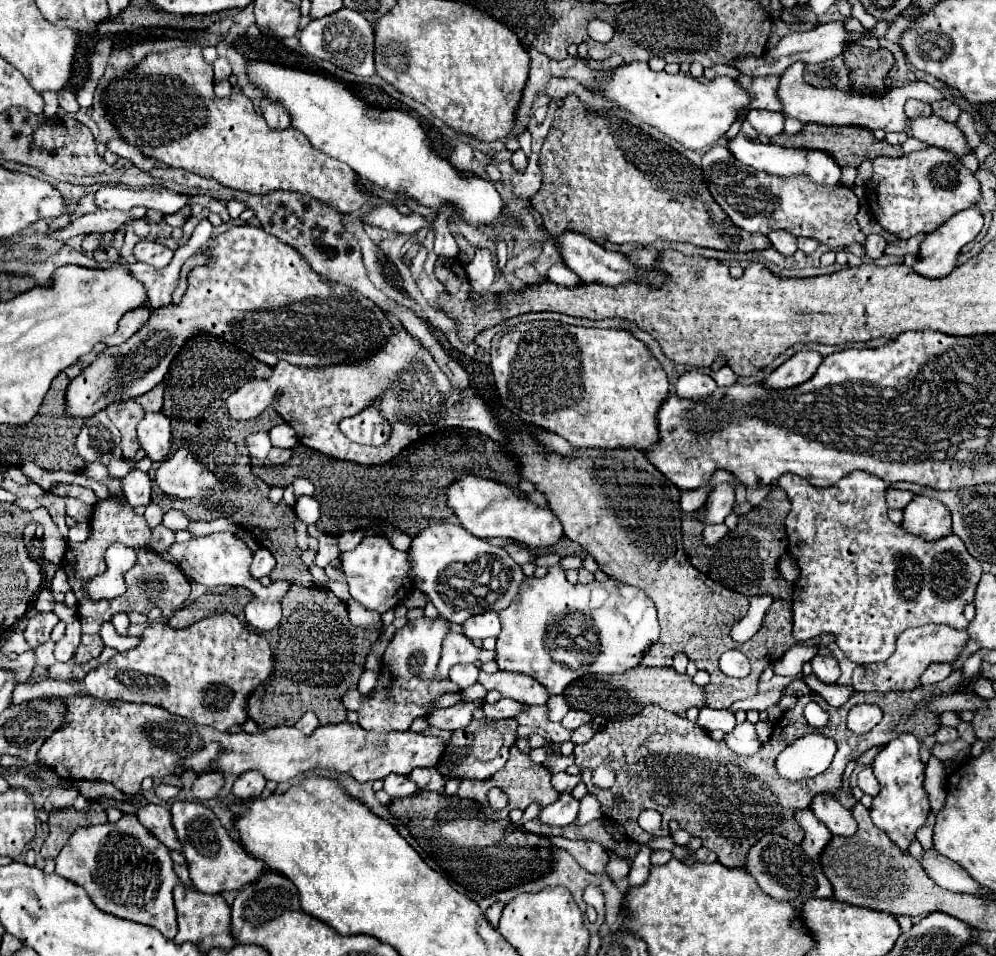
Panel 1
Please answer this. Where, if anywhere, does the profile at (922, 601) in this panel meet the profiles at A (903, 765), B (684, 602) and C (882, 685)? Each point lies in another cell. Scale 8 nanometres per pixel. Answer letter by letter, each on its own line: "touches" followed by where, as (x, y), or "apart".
A: apart
B: touches (792, 622)
C: touches (910, 628)

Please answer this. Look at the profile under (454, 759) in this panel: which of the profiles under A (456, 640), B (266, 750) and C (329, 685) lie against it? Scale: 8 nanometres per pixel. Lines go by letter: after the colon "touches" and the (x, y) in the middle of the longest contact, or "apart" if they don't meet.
A: apart
B: touches (443, 754)
C: apart

